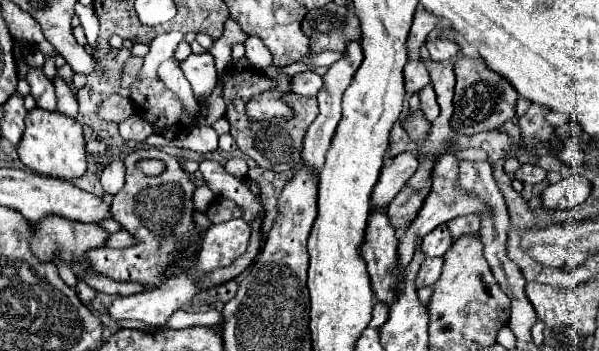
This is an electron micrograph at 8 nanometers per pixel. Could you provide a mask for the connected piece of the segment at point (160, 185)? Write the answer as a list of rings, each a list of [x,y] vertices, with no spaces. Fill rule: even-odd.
[[[155,147],[129,153],[125,157],[125,169],[127,169],[125,185],[113,197],[111,211],[113,211],[113,219],[119,221],[125,231],[135,235],[139,239],[139,243],[135,247],[127,247],[127,249],[111,249],[111,247],[93,249],[87,253],[87,257],[97,273],[101,273],[113,281],[139,281],[139,283],[155,289],[163,283],[161,273],[173,261],[175,253],[179,253],[179,249],[185,249],[189,241],[201,237],[199,229],[191,221],[191,215],[193,215],[191,195],[195,191],[195,185],[187,177],[187,173],[181,169],[181,165],[177,163],[175,157],[163,153]],[[141,157],[161,157],[161,161],[165,163],[165,171],[155,177],[145,175],[143,171],[137,169],[137,161]]]

